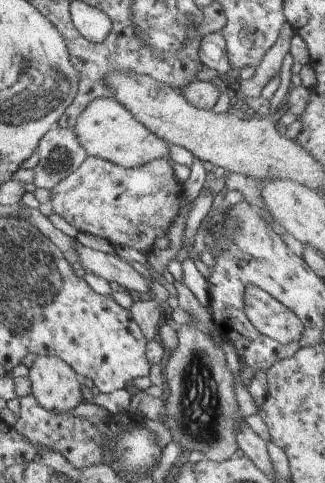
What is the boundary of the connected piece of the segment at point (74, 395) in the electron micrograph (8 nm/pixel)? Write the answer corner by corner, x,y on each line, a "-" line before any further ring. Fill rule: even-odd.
37,356
28,368
31,395
47,411
67,414
81,403
81,391
71,366
55,356

